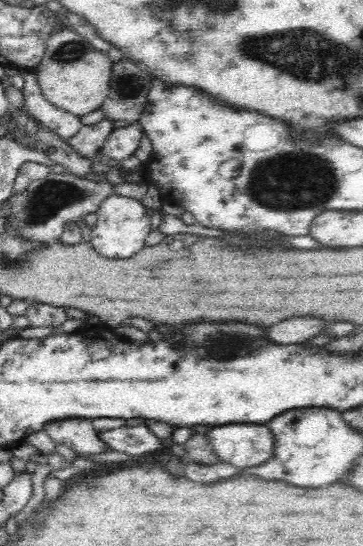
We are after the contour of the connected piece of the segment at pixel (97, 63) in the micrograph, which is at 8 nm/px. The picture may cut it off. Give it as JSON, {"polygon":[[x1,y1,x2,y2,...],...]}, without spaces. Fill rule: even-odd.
{"polygon":[[61,30,52,34,47,41,42,59,34,67,38,88,44,99,58,110,76,117,84,117,101,109,108,97,113,61,106,52,96,50,75,30]]}

